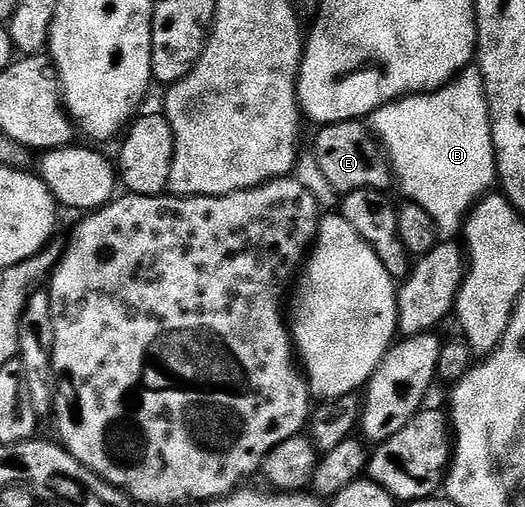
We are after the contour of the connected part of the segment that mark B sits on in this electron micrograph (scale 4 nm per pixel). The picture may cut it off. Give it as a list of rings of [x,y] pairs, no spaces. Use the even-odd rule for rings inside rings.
[[[479,68],[463,69],[452,82],[432,93],[402,97],[381,109],[375,109],[370,118],[370,129],[386,154],[395,184],[400,184],[401,191],[405,193],[403,196],[421,205],[438,227],[463,226],[472,206],[485,196],[484,177],[497,176],[492,124],[488,114],[488,100],[484,97],[484,76]]]

